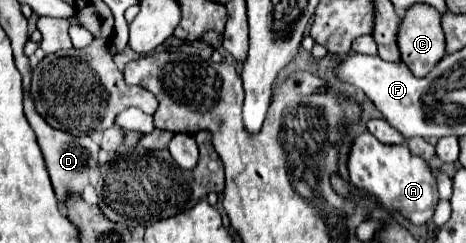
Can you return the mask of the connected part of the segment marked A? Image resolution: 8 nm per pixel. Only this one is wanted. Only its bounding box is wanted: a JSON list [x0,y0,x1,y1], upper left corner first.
[346,133,440,225]

